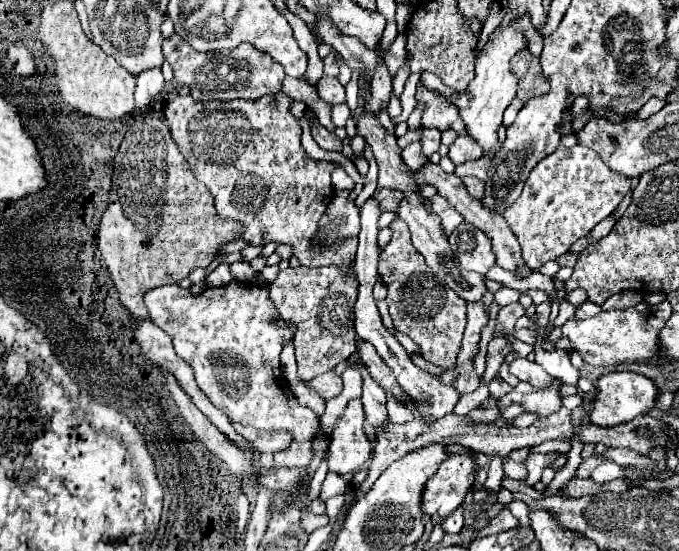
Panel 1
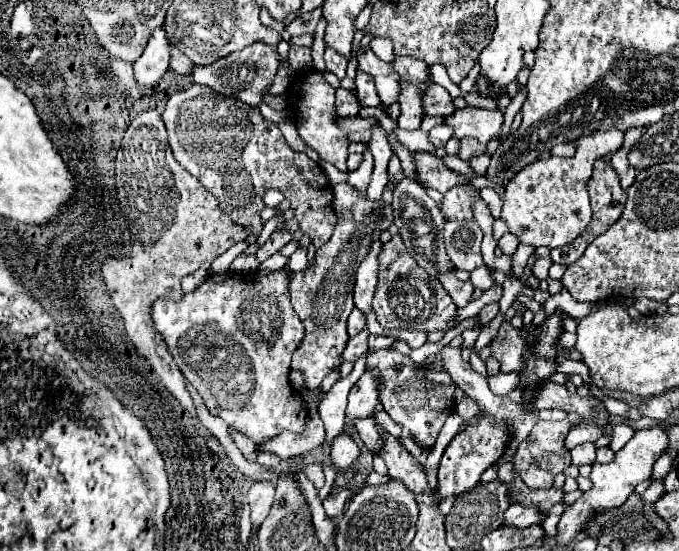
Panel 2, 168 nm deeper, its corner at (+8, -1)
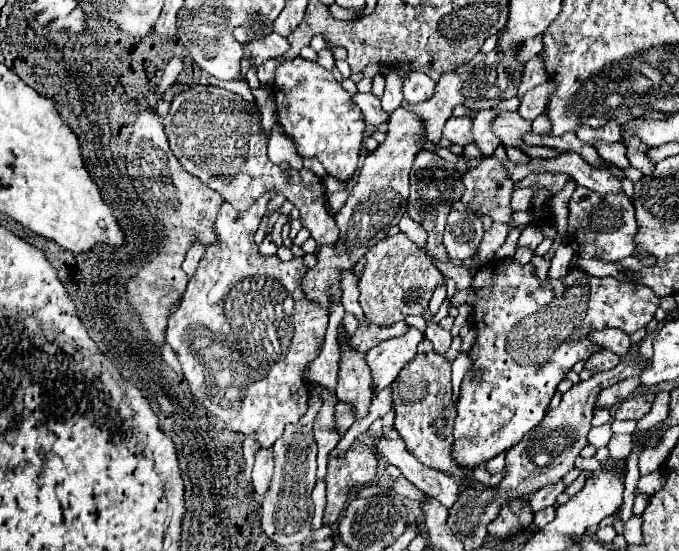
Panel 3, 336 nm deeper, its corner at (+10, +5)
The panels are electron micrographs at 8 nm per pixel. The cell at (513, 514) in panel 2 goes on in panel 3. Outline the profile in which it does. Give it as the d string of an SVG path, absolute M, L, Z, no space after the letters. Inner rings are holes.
M558 481L556 485L548 485L548 487L542 487L540 491L536 491L536 495L530 497L530 507L534 513L550 507L556 503L556 497L564 491L564 483Z

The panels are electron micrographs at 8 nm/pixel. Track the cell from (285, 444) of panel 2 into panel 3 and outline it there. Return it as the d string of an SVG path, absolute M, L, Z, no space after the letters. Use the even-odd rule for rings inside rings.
M340 403L334 407L334 421L336 421L336 433L338 435L344 435L350 425L354 423L354 415L352 415L352 407L348 407L346 403Z

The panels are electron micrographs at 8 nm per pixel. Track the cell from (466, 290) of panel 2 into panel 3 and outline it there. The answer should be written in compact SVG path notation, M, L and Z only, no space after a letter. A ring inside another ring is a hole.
M420 151L416 153L412 171L410 171L410 205L412 213L410 217L414 221L420 221L428 233L428 243L426 243L426 253L430 255L432 263L450 263L450 255L446 253L442 245L442 233L444 233L444 223L450 213L450 203L458 201L462 195L460 187L460 175L456 171L456 163L448 163L440 159L434 151ZM430 183L430 187L426 187Z

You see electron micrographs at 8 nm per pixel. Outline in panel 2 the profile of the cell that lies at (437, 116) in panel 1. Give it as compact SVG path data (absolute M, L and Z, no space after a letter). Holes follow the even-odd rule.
M464 107L456 109L454 115L446 117L446 125L454 127L454 137L478 137L480 143L488 143L490 139L498 139L502 135L504 113L498 109L478 109Z

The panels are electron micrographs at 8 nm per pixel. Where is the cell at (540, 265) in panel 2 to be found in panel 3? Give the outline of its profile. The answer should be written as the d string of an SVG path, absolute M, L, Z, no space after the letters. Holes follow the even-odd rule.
M573 178L569 179L562 191L554 196L554 199L552 199L552 207L550 207L552 209L552 215L554 215L554 223L557 231L564 236L562 244L566 243L566 235L568 232L568 202L576 187L576 181Z

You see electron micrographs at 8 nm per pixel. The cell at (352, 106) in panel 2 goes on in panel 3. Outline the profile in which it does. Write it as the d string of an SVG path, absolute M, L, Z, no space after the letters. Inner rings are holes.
M356 93L356 95L352 95L352 103L356 107L360 107L362 117L364 117L366 123L370 123L370 125L382 125L382 123L388 121L388 113L382 111L380 99L374 97L372 93Z

